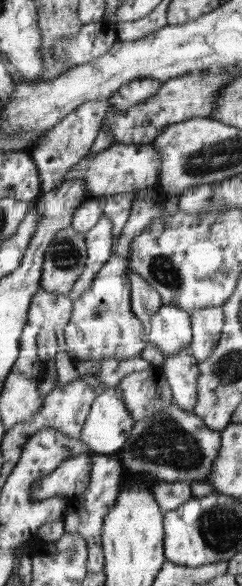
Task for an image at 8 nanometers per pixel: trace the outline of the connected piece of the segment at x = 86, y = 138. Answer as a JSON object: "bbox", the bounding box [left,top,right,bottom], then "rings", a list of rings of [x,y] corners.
{"bbox":[28,100,109,194],"rings":[[[108,100],[87,101],[40,136],[38,141],[30,147],[28,151],[38,168],[43,194],[56,189],[63,181],[65,173],[68,173],[82,158],[90,153],[92,144],[94,144],[102,121],[104,121],[109,109]]]}

